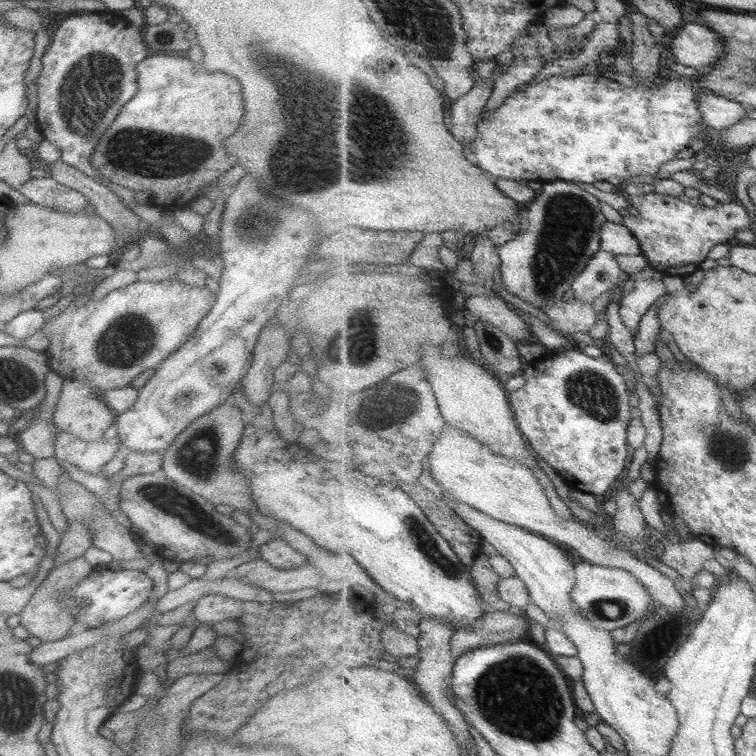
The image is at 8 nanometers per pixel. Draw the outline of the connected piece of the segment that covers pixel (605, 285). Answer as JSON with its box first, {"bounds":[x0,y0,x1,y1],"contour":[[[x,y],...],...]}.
{"bounds":[575,249,623,303],"contour":[[[604,249],[600,250],[575,282],[575,298],[588,303],[598,300],[602,294],[621,284],[623,272],[616,255]]]}

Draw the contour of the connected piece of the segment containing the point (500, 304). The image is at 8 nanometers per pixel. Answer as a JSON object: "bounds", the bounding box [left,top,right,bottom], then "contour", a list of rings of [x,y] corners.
{"bounds":[464,294,533,340],"contour":[[[484,294],[471,296],[464,304],[472,314],[484,319],[494,326],[507,332],[514,340],[530,340],[533,332],[530,331],[530,325],[526,323],[502,297],[486,296]]]}

